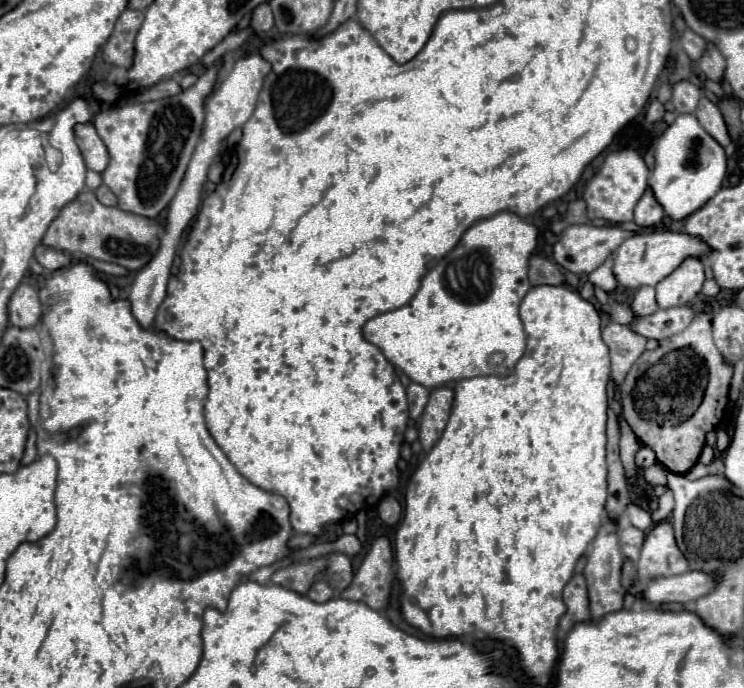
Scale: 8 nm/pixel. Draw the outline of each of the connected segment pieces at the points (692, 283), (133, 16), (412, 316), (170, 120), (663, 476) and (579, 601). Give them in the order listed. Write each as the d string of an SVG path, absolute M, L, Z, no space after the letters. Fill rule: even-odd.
M687 258L673 274L655 286L659 308L685 306L695 300L705 282L703 262L699 258Z
M127 8L113 30L113 36L109 36L109 42L105 42L103 46L103 60L107 64L115 64L119 68L129 68L133 64L133 42L135 42L135 34L141 28L143 22L143 12L141 10L131 10Z
M499 212L475 222L461 236L459 246L455 246L423 276L421 288L413 300L399 310L383 312L367 320L363 336L371 344L379 346L391 364L401 368L413 382L425 388L437 388L447 382L473 376L509 376L525 352L525 332L519 318L519 306L531 288L527 280L527 266L535 248L537 228L511 212ZM493 356L500 357L498 364L491 362Z
M219 62L213 64L189 90L183 90L171 98L133 102L95 114L93 126L109 152L109 164L101 172L101 178L103 184L117 194L121 210L157 218L159 212L173 200L201 136L201 126L205 120L203 100L215 86L217 68Z
M653 465L644 471L644 479L648 484L667 486L667 473L658 465Z
M575 574L565 590L563 590L563 602L567 606L567 614L561 616L559 620L559 628L563 632L569 632L573 628L573 624L577 622L587 622L591 620L589 614L589 598L587 598L587 586L585 586L585 578L583 574Z

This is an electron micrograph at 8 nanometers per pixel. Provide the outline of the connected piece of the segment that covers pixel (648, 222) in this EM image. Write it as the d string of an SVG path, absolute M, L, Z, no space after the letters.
M647 188L647 192L641 196L641 200L635 206L635 224L643 226L643 228L653 228L657 224L661 224L665 212L661 208L661 204L657 204L653 190Z

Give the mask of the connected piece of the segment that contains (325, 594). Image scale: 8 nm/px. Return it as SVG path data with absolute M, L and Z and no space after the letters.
M317 580L317 584L313 584L313 588L309 588L307 596L313 602L325 602L325 600L333 598L333 588L325 580Z

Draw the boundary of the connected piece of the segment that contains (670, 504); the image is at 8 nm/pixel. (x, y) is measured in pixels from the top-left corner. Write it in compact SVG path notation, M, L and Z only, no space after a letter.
M669 488L663 495L657 498L658 508L652 512L652 519L654 523L666 520L674 508L673 493Z

